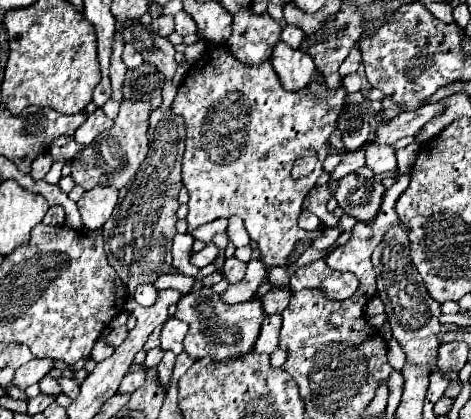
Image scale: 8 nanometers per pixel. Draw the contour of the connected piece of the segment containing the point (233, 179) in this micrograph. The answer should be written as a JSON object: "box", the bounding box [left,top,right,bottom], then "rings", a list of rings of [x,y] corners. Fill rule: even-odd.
{"box":[173,47,345,267],"rings":[[[207,47],[201,59],[197,59],[183,85],[173,99],[173,111],[185,119],[185,155],[183,155],[183,185],[189,191],[189,213],[187,213],[187,233],[205,225],[217,217],[241,217],[251,241],[257,243],[261,257],[259,261],[267,267],[287,265],[295,245],[299,241],[315,241],[321,229],[305,231],[297,225],[303,211],[303,201],[307,193],[317,185],[323,173],[323,161],[329,155],[329,137],[337,129],[337,115],[345,99],[343,87],[329,91],[325,83],[309,83],[301,91],[285,91],[271,67],[271,61],[259,67],[245,67],[229,55],[225,47]],[[315,149],[319,161],[315,171],[303,179],[291,177],[293,161],[301,151]]]}

